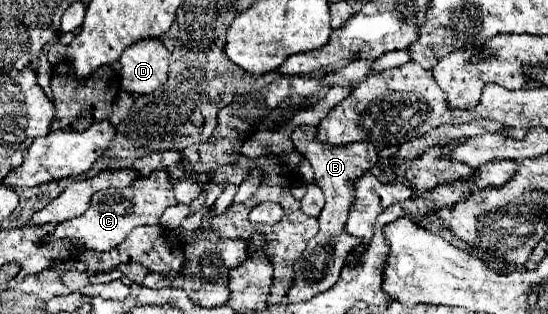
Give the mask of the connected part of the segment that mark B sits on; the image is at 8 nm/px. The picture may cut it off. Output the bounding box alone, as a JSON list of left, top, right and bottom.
[291,126,377,286]

